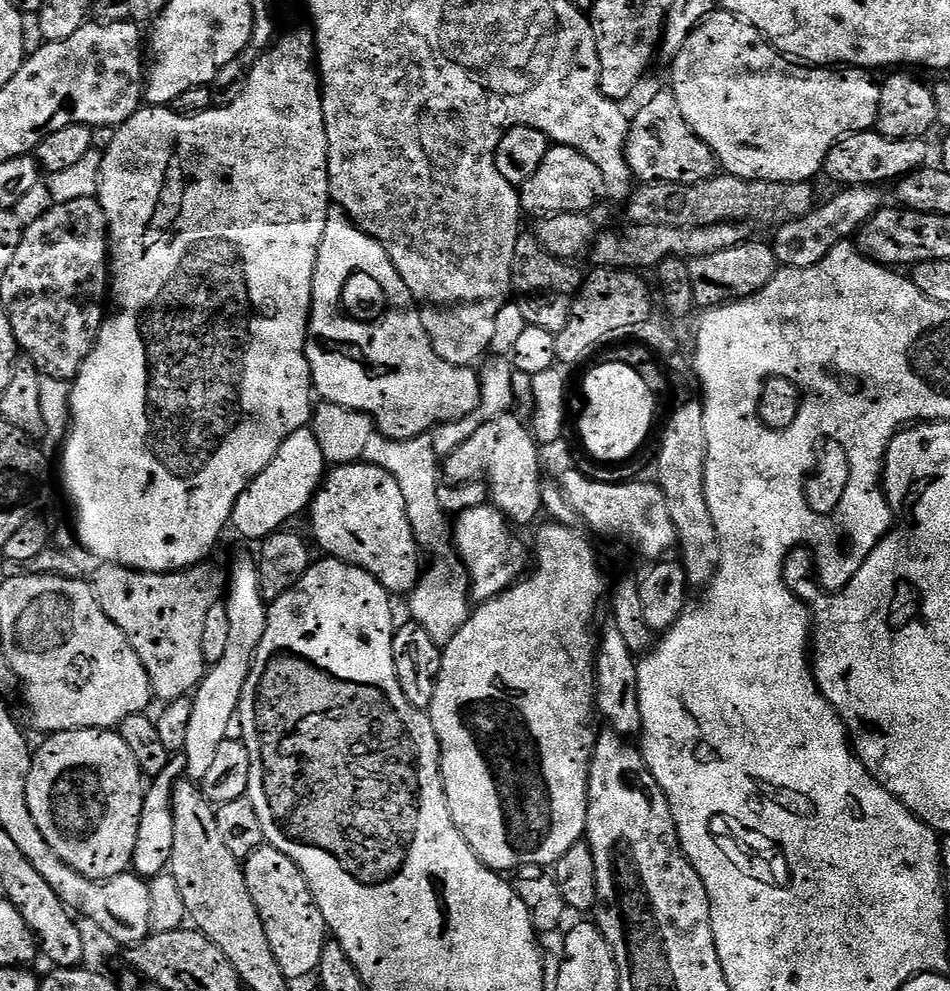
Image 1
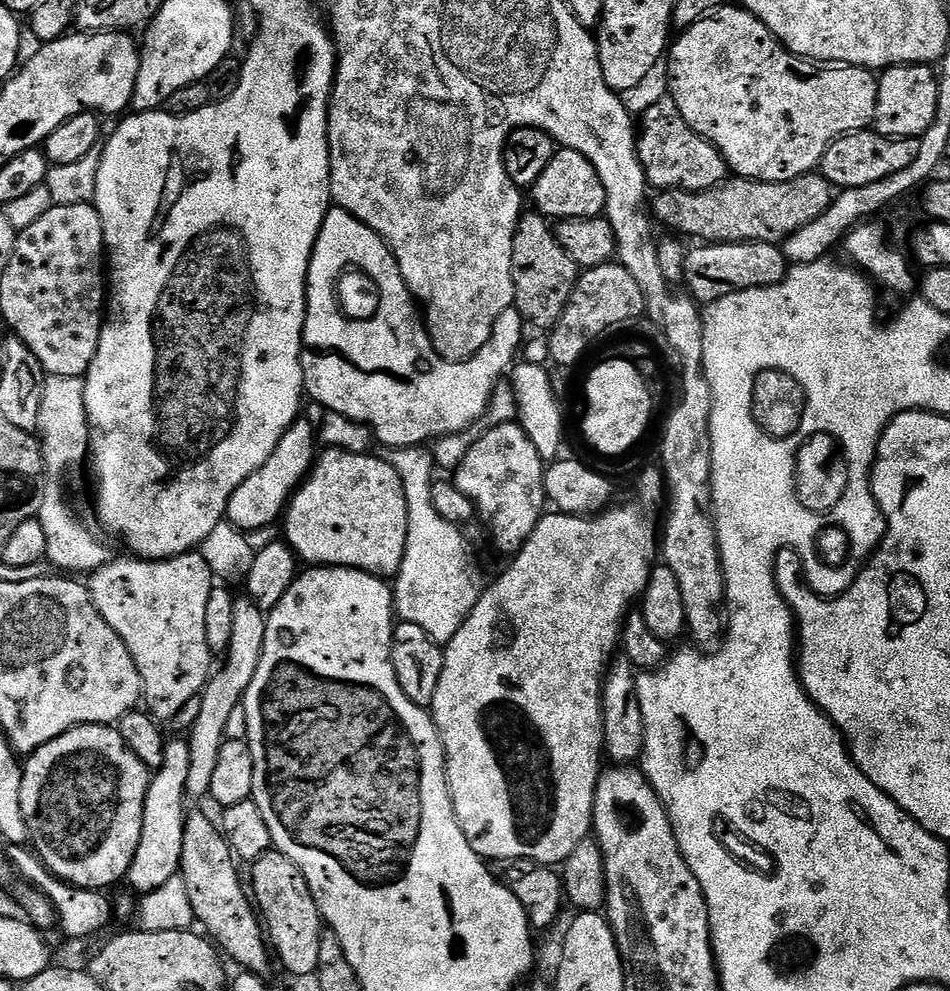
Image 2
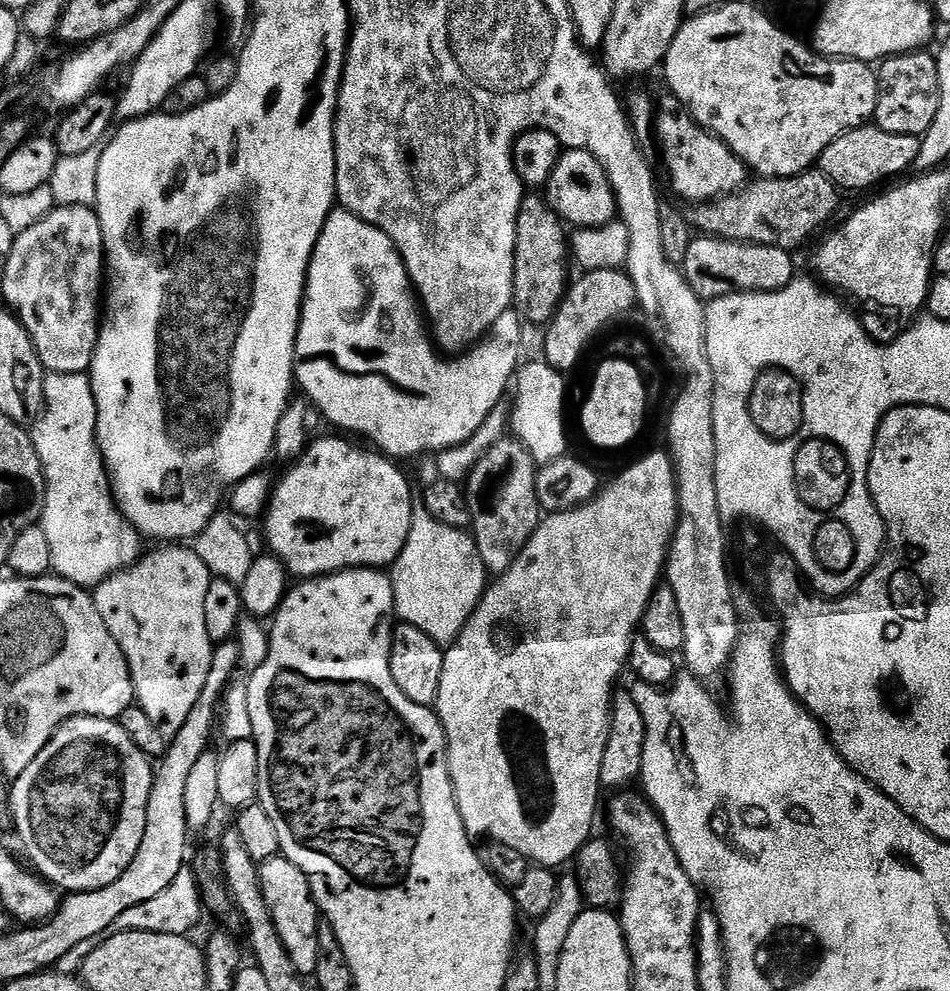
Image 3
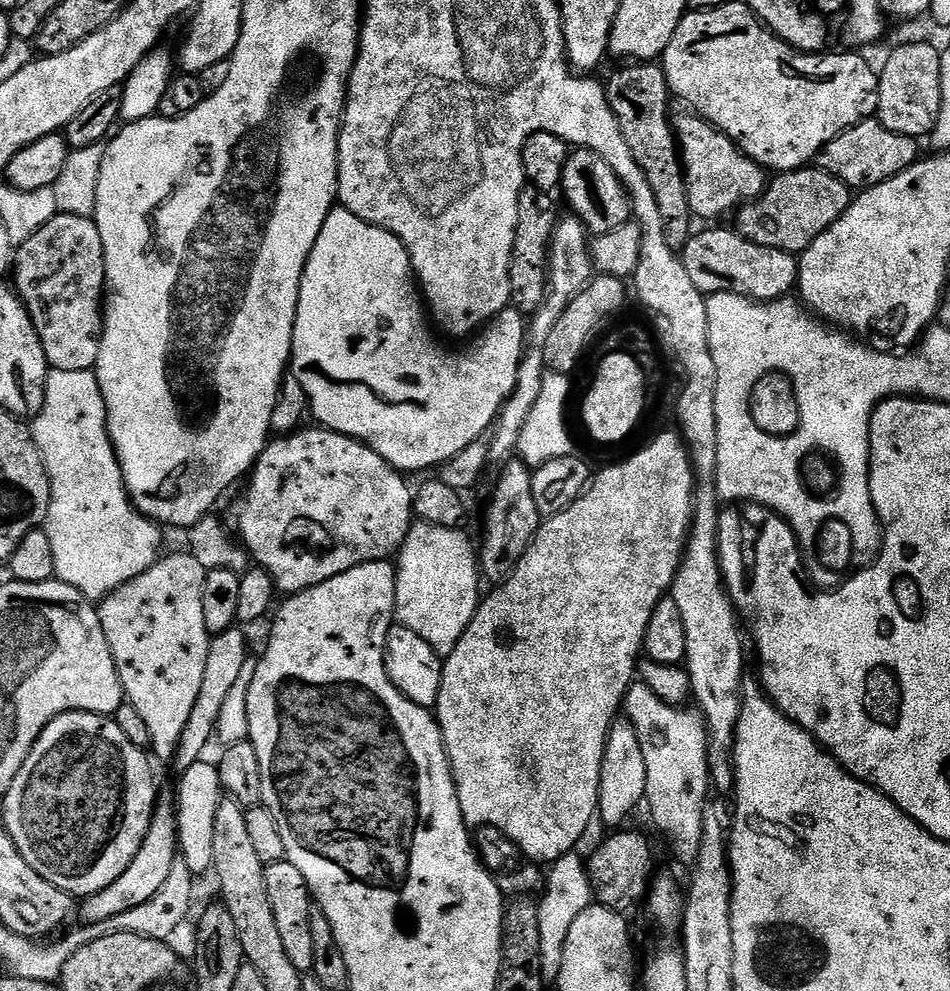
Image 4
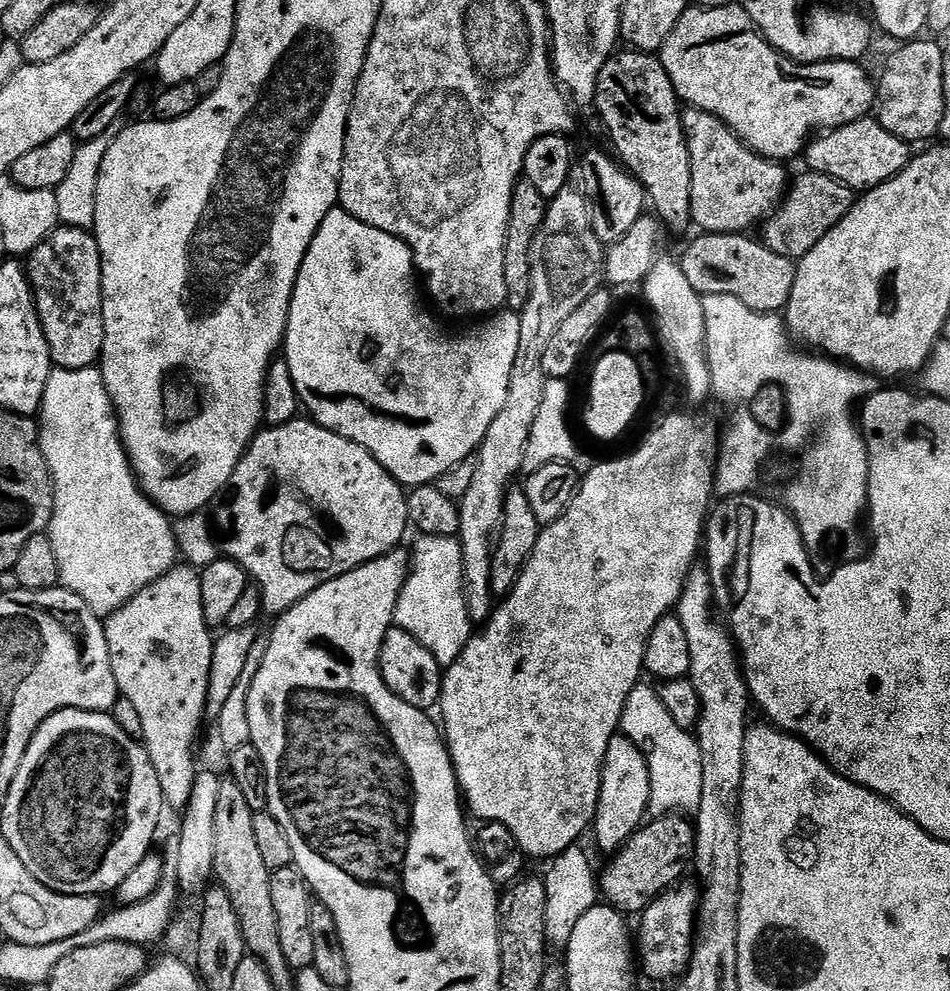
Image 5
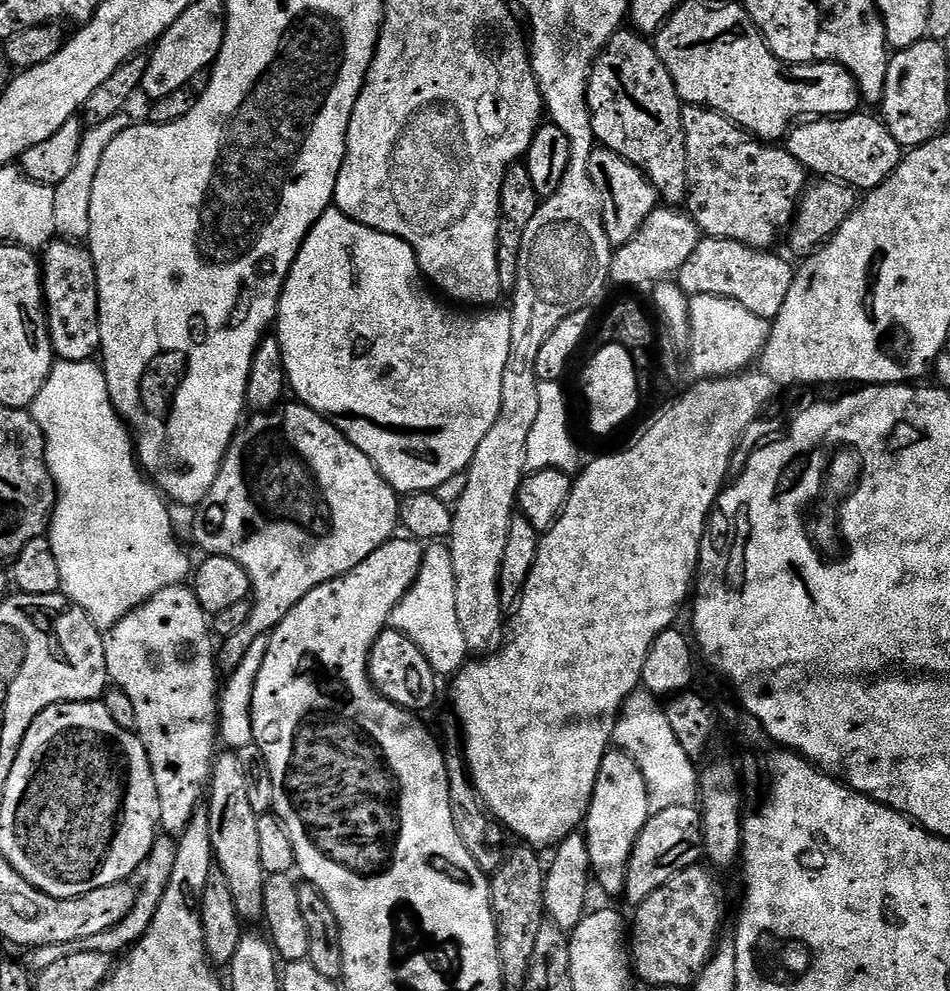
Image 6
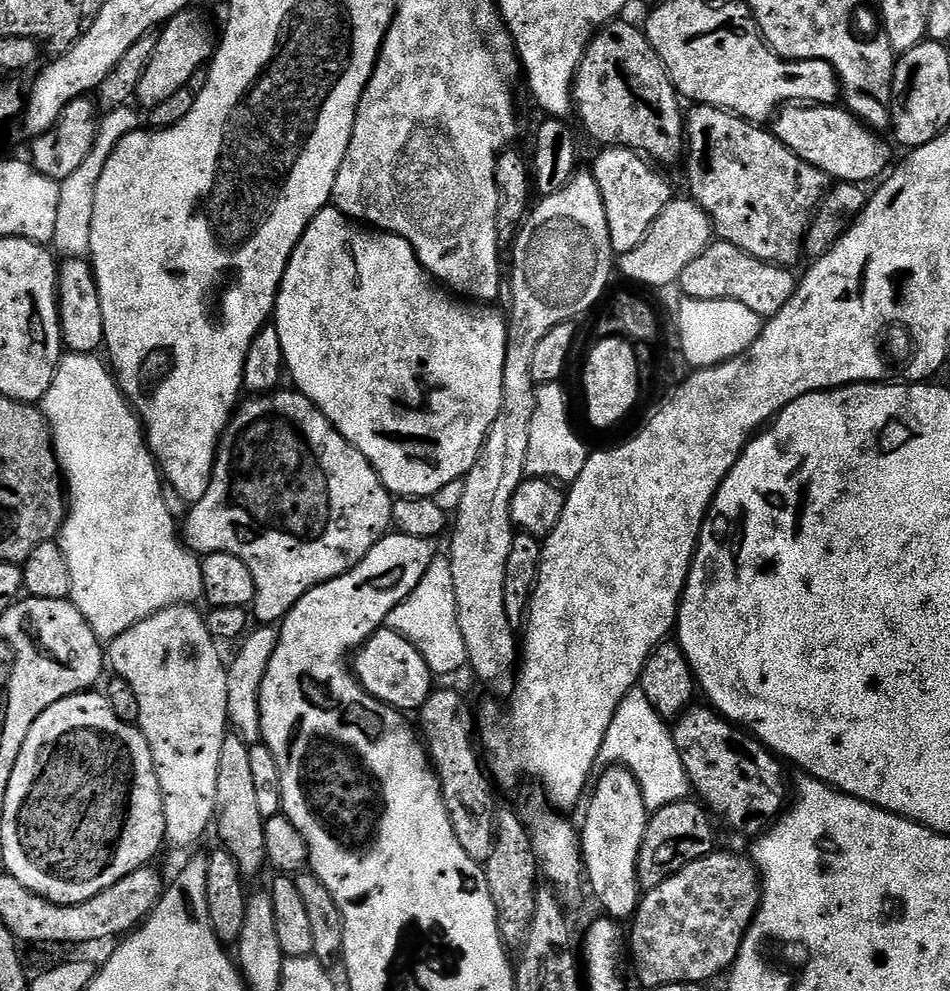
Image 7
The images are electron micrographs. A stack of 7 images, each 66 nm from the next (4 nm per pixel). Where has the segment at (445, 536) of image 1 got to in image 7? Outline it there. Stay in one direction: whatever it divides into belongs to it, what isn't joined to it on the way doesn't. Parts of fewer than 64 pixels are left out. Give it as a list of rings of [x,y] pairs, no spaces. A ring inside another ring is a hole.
[[[438,558],[426,570],[422,582],[388,615],[387,627],[393,628],[402,638],[406,638],[426,658],[433,677],[452,676],[460,667],[468,664],[466,642],[458,626],[458,610],[454,598],[454,574],[450,570],[450,560]]]

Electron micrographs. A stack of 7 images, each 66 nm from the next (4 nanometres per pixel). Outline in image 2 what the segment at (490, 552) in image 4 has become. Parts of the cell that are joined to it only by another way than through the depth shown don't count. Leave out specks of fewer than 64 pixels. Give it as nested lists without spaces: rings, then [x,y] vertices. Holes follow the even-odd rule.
[[[519,422],[488,429],[454,470],[458,491],[476,503],[479,519],[492,527],[492,544],[507,558],[515,557],[546,515],[546,462]]]

